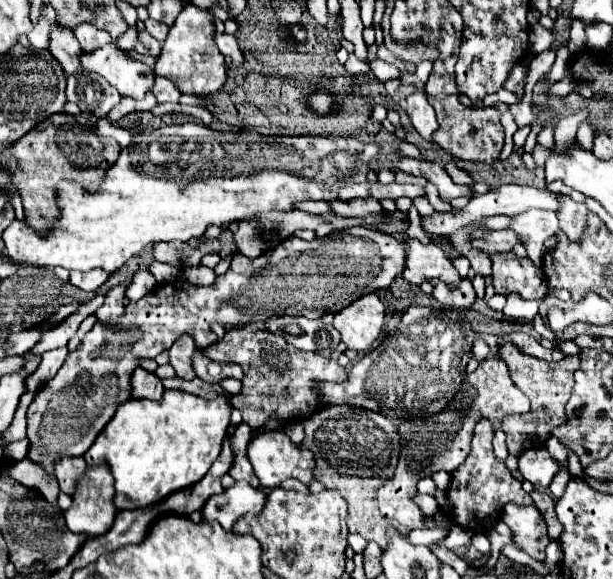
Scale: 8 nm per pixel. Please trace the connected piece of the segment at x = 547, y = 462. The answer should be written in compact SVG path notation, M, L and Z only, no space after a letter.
M545 447L529 449L519 457L519 471L533 485L549 487L559 469L561 469L559 463L549 455Z

